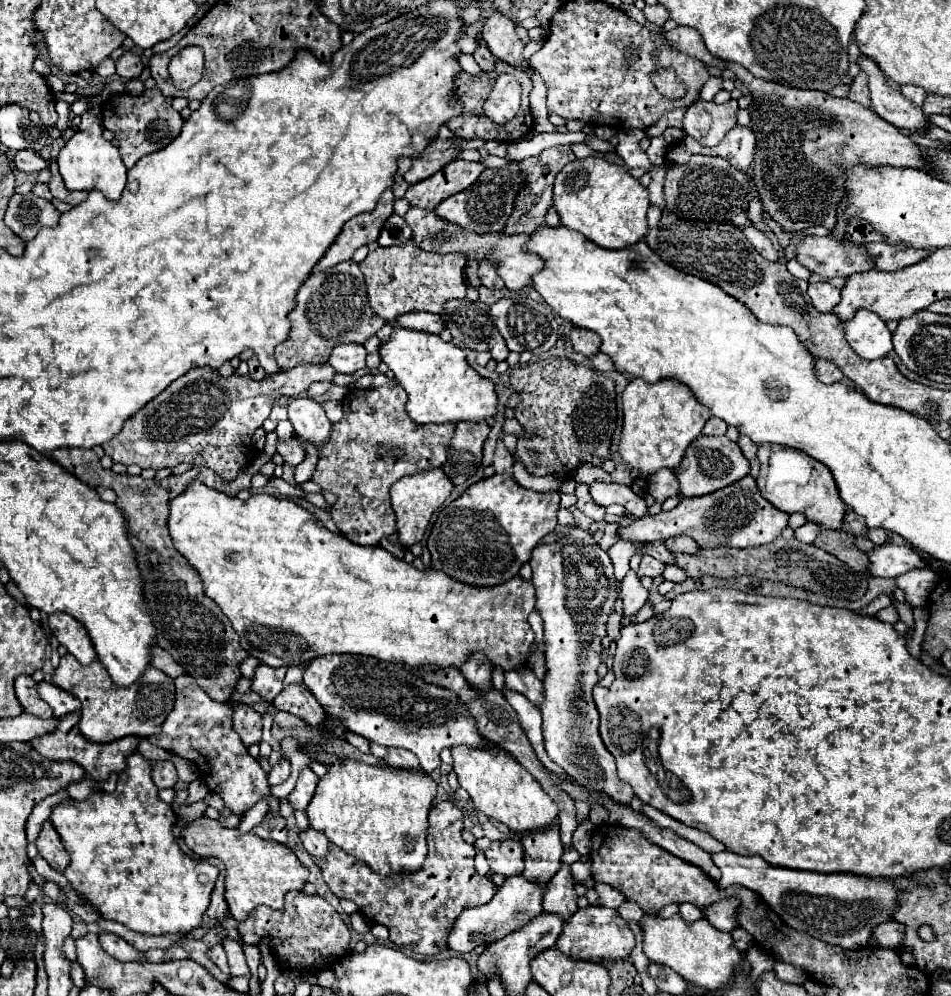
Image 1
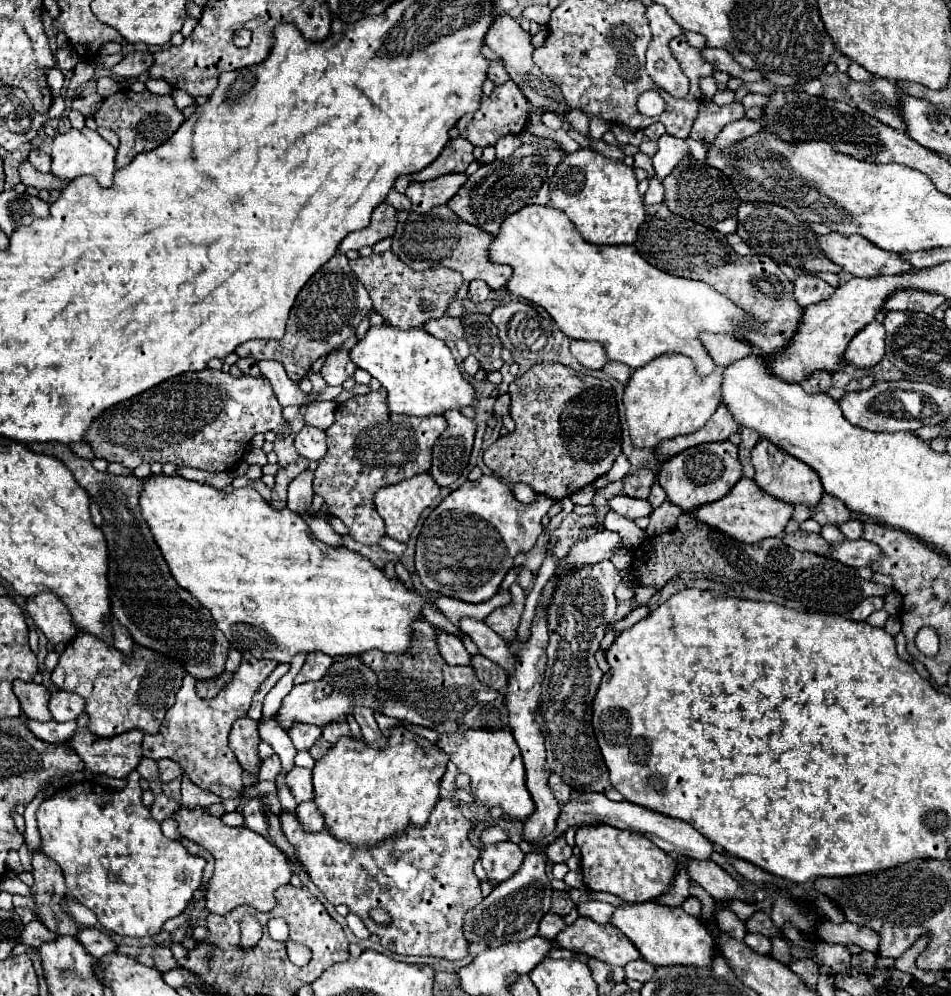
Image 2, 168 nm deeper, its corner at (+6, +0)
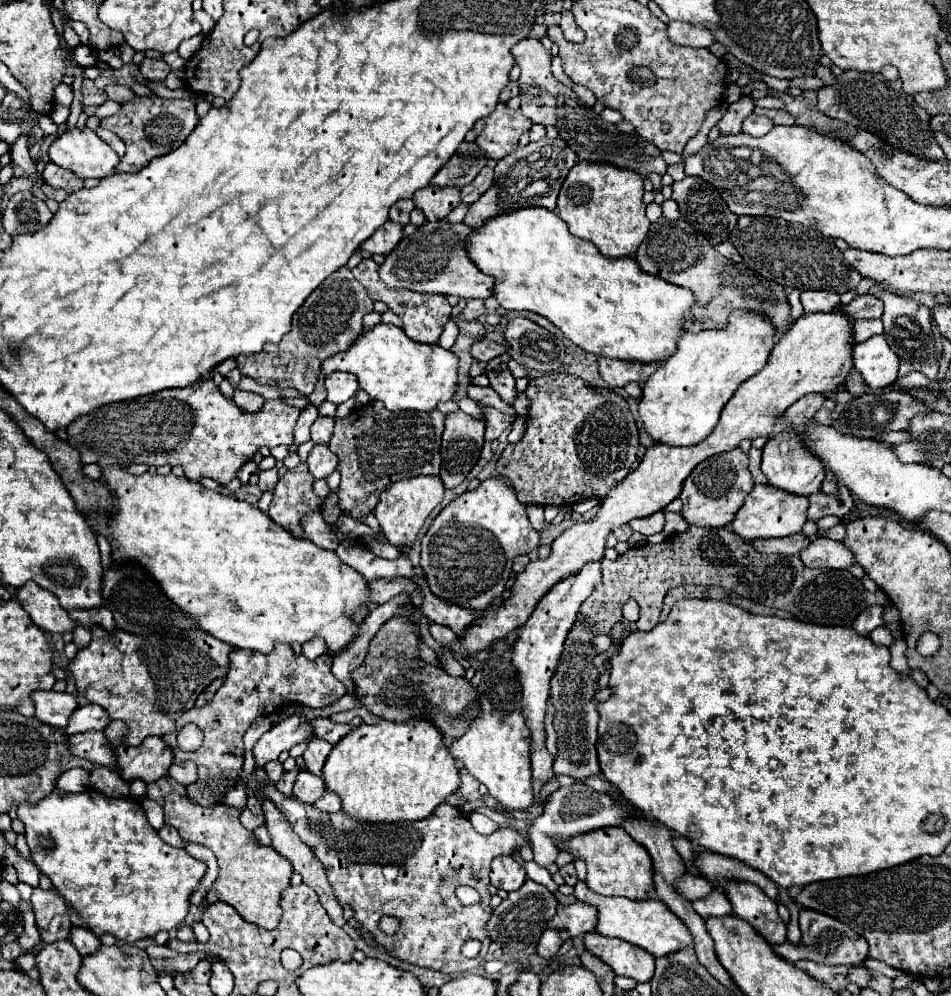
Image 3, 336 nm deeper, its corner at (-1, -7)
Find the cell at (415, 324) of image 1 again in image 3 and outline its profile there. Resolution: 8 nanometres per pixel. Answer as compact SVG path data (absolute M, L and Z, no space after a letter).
M480 338L476 344L472 344L470 354L472 354L472 358L478 360L478 362L488 362L488 360L492 360L494 356L504 354L504 346L498 344L498 342L492 342L492 340L488 340L488 338Z

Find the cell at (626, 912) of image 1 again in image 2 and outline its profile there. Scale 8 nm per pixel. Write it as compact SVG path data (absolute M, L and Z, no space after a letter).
M585 901L585 903L577 905L577 913L581 917L589 917L597 923L609 923L609 917L613 911L615 911L615 907L609 903L603 903L603 901Z

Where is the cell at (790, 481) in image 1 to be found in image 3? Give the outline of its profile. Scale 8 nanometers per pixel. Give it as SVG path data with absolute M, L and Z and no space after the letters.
M780 432L766 442L764 452L762 452L762 472L766 474L770 486L776 486L790 494L798 494L798 496L806 496L806 498L812 496L814 492L820 492L822 482L826 478L822 462L816 460L816 456L812 456L804 448L802 440L794 432Z

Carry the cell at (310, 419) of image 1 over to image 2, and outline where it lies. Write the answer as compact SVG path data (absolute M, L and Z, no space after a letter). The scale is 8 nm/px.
M305 425L301 429L301 433L295 437L295 447L299 451L299 455L311 459L311 461L321 461L323 455L327 453L327 445L325 445L325 431L315 429L311 425Z

